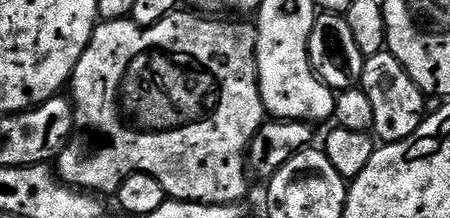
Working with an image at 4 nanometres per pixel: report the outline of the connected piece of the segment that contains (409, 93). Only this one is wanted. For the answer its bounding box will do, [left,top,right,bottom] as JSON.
[358,50,426,144]

